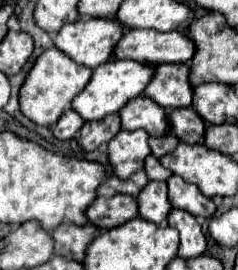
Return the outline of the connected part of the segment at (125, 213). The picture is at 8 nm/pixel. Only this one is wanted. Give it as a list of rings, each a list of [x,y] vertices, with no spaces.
[[[113,195],[111,199],[107,197],[97,197],[89,209],[85,211],[87,219],[93,225],[99,225],[101,229],[113,229],[117,225],[123,225],[129,219],[135,219],[137,213],[137,201],[131,195]]]

